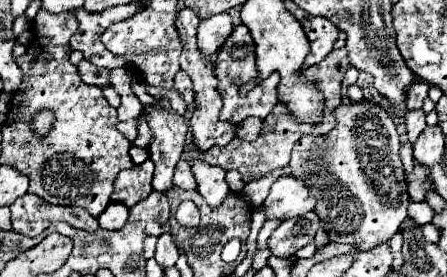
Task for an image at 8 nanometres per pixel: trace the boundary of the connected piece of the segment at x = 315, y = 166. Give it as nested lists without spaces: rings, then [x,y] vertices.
[[[372,101],[352,103],[352,105],[340,105],[336,115],[336,127],[330,135],[304,135],[292,149],[292,175],[296,179],[302,179],[318,197],[318,217],[322,221],[322,227],[326,227],[330,241],[336,243],[350,243],[360,247],[362,251],[376,247],[378,243],[390,241],[398,231],[402,221],[408,215],[408,195],[406,195],[406,179],[402,161],[398,155],[400,141],[396,133],[394,121],[386,115],[386,111]]]

